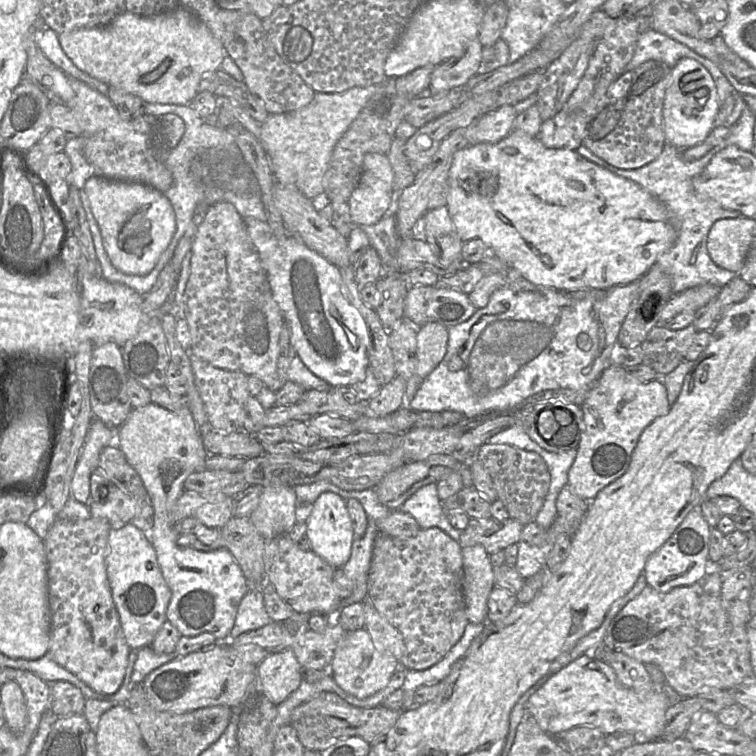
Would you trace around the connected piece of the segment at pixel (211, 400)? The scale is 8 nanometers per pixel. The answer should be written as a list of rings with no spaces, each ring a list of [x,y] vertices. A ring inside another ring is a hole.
[[[190,355],[194,383],[203,402],[207,420],[214,431],[232,433],[242,431],[246,417],[245,404],[250,397],[247,378],[243,372],[213,367],[208,362]]]

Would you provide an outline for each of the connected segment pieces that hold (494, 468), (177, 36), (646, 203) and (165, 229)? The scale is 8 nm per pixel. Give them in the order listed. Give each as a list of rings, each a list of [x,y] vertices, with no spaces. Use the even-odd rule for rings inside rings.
[[[482,444],[475,457],[481,461],[492,478],[497,498],[504,504],[509,518],[524,526],[536,520],[550,485],[550,473],[545,461],[536,453],[509,444]]]
[[[184,8],[151,16],[126,12],[104,26],[81,28],[58,35],[68,58],[83,72],[99,81],[141,98],[145,103],[190,105],[201,79],[221,68],[226,56],[223,43],[194,14]]]
[[[514,129],[497,143],[468,145],[454,154],[448,173],[447,208],[457,234],[463,242],[481,239],[494,255],[527,280],[559,291],[575,291],[583,288],[608,289],[637,281],[676,240],[676,230],[665,206],[639,184],[587,160],[575,150],[547,148],[537,136],[532,137]]]
[[[101,176],[87,179],[83,189],[111,263],[126,274],[145,275],[152,271],[176,228],[173,207],[164,193],[140,182],[120,184]]]

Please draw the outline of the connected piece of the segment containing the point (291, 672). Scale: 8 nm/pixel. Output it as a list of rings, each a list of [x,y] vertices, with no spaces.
[[[291,649],[266,656],[257,666],[259,692],[279,705],[296,691],[303,679],[303,669]]]

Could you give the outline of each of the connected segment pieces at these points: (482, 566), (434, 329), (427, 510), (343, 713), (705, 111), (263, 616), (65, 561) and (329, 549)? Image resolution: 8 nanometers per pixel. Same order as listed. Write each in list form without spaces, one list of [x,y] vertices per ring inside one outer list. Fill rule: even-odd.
[[[474,545],[462,548],[463,596],[465,612],[470,623],[484,623],[487,602],[495,587],[494,568],[485,548]]]
[[[437,322],[418,328],[417,366],[414,375],[407,381],[405,402],[409,407],[424,379],[443,360],[448,343],[448,328]]]
[[[431,483],[417,490],[399,509],[411,515],[421,529],[437,527],[458,541],[462,531],[449,522],[438,497],[437,484]]]
[[[321,692],[307,702],[294,708],[290,724],[306,750],[323,751],[337,740],[357,736],[371,744],[382,732],[392,727],[401,711],[385,706],[359,708],[348,704],[333,692]]]
[[[682,58],[672,68],[671,84],[666,90],[663,104],[663,126],[666,144],[678,149],[686,149],[703,142],[715,127],[720,109],[717,87],[709,71],[699,62],[690,58]],[[706,87],[709,98],[692,97],[692,93]]]
[[[249,584],[249,590],[242,598],[234,626],[227,639],[235,639],[243,633],[259,629],[273,620],[268,616],[262,594],[262,584]]]
[[[90,516],[85,520],[57,519],[44,538],[51,611],[47,654],[58,665],[103,696],[114,695],[122,686],[131,650],[121,628],[107,575],[106,555],[110,529],[108,521],[102,518]]]
[[[323,492],[313,503],[312,512],[305,524],[312,551],[334,568],[342,568],[350,558],[354,541],[352,522],[343,498],[334,492]]]

